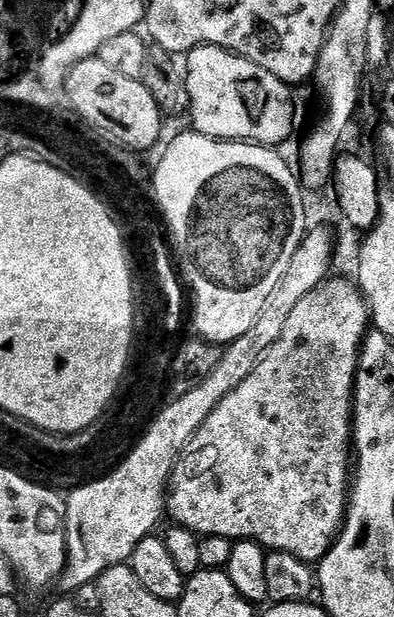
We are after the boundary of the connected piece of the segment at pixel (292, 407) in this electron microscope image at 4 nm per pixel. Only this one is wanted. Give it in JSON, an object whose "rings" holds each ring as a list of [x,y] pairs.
{"rings":[[[330,277],[321,283],[291,311],[286,326],[283,327],[283,336],[267,348],[267,352],[259,360],[257,367],[217,405],[215,412],[203,420],[203,424],[195,432],[195,436],[177,459],[173,475],[169,477],[167,491],[167,514],[173,517],[172,521],[178,526],[186,526],[199,536],[214,534],[234,540],[258,542],[266,551],[282,550],[291,552],[291,556],[299,556],[299,560],[310,564],[320,563],[334,538],[341,532],[341,524],[345,521],[345,507],[349,504],[351,489],[351,439],[353,437],[353,386],[357,383],[357,361],[361,355],[361,344],[371,329],[369,305],[358,288],[356,281],[345,278]]]}

